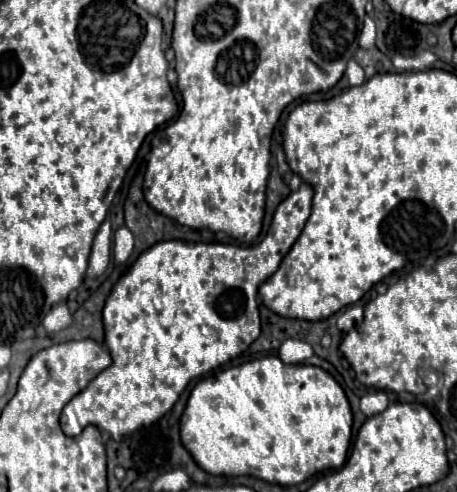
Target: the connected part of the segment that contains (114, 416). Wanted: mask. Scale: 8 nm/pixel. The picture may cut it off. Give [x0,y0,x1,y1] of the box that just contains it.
[60,183,314,441]

